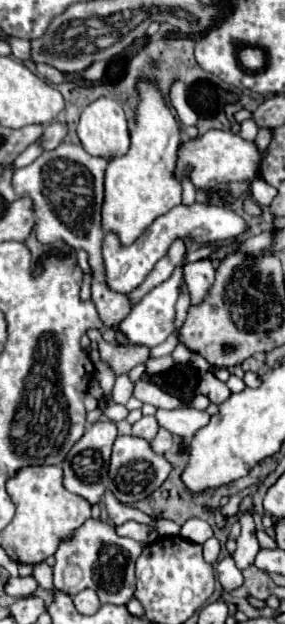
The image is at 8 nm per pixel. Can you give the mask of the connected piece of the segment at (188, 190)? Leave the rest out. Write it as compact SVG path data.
M187 169L185 175L183 175L183 205L191 205L191 203L195 201L195 195L197 195L195 185L191 185L191 181L187 179L189 171L191 171L191 169Z

